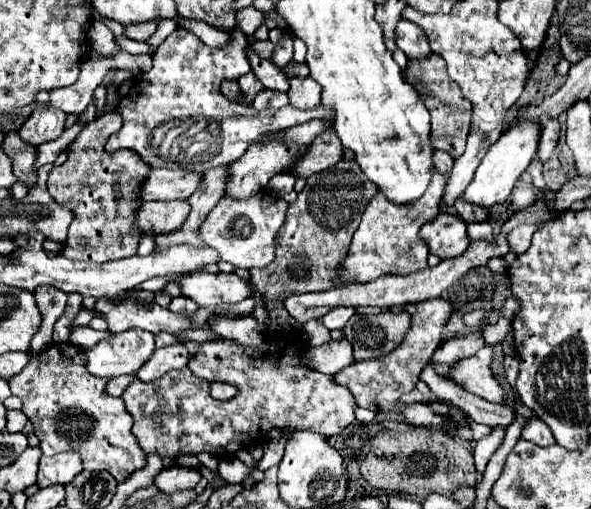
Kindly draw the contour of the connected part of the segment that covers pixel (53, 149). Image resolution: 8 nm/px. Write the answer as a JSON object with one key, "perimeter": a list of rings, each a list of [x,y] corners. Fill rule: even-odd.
{"perimeter":[[[73,124],[71,128],[67,128],[57,140],[47,142],[43,146],[37,146],[37,160],[35,160],[35,170],[39,170],[43,164],[47,162],[55,162],[55,158],[77,138],[77,134],[81,132],[81,128],[77,124]]]}

